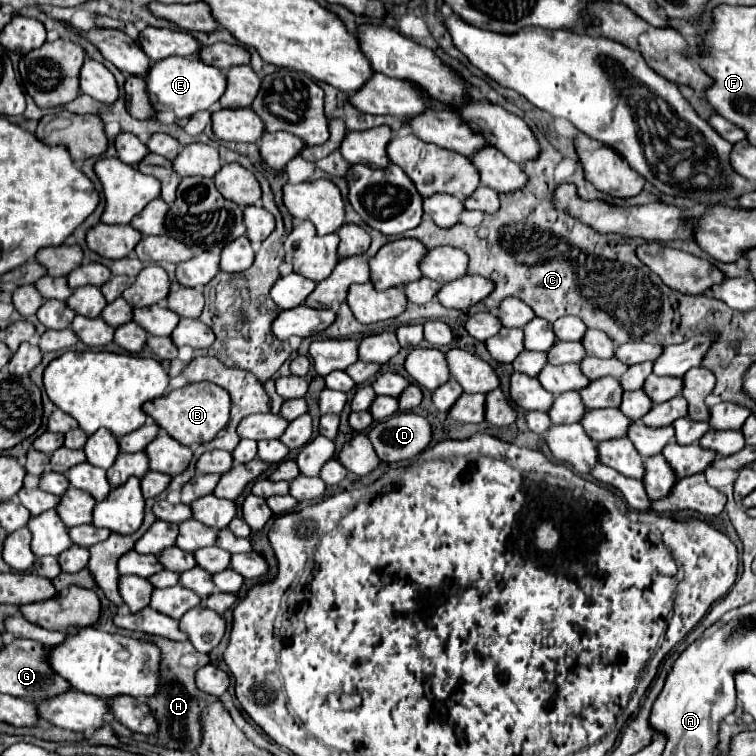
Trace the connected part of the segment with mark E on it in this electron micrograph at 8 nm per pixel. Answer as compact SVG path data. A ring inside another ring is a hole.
M167 57L149 67L145 75L147 95L157 111L173 111L177 119L187 119L197 111L209 109L225 93L225 73L213 65L189 57Z

